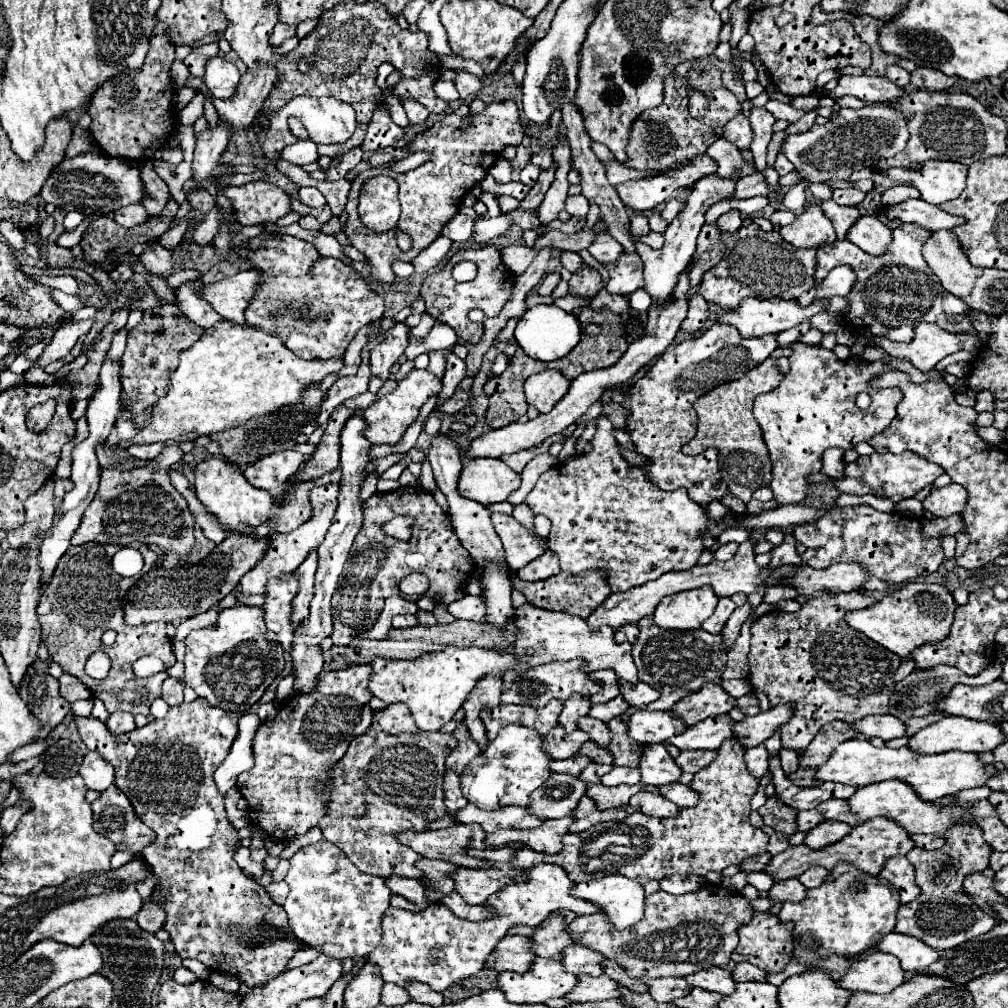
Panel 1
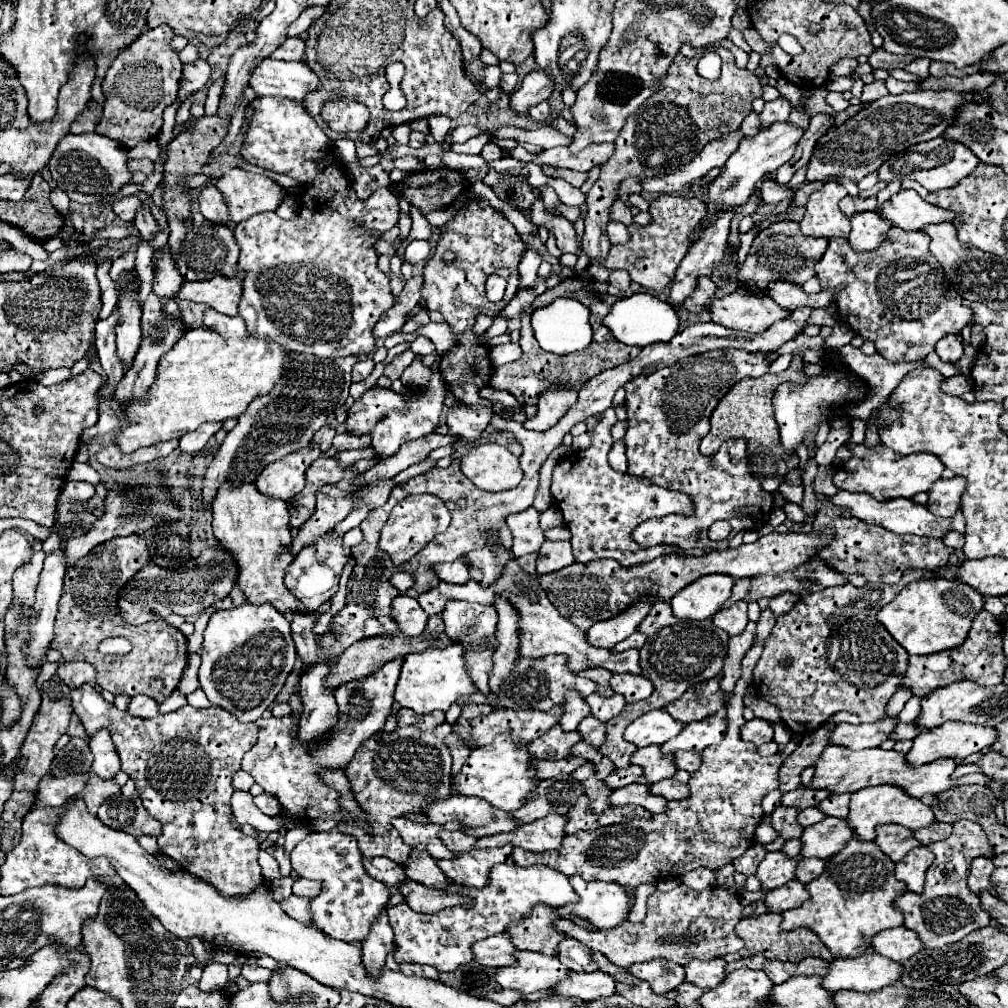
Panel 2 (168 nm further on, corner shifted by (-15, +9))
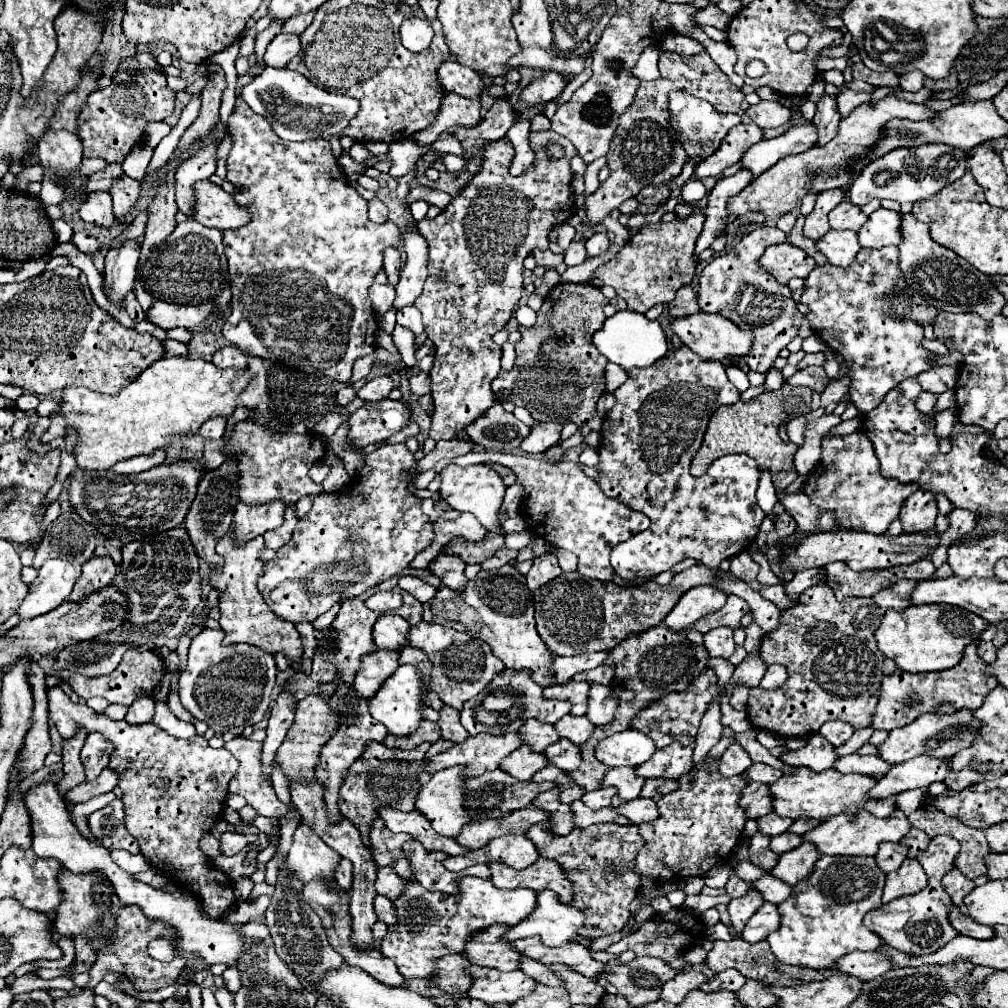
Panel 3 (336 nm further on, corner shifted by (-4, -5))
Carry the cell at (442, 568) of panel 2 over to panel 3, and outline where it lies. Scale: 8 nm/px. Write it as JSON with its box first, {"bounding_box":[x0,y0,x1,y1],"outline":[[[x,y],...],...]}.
{"bounding_box":[398,577,436,603],"outline":[[[400,577],[398,587],[404,589],[406,593],[410,593],[412,597],[416,597],[420,603],[430,601],[436,595],[436,589],[432,585],[428,585],[428,583],[424,583],[418,577]]]}

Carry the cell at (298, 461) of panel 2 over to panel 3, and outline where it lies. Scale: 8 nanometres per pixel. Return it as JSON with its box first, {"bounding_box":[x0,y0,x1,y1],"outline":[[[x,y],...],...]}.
{"bounding_box":[232,503,284,545],"outline":[[[238,503],[234,513],[232,529],[236,545],[244,545],[250,539],[264,535],[266,531],[278,529],[284,523],[284,503],[268,503],[262,507],[248,507],[246,503]]]}

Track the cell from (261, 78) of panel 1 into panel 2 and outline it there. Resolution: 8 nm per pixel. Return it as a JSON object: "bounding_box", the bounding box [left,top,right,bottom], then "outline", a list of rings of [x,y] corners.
{"bounding_box":[269,37,305,61],"outline":[[[289,37],[269,57],[281,59],[281,61],[293,61],[293,59],[303,59],[303,55],[305,55],[305,43],[301,39],[297,39],[297,37]]]}

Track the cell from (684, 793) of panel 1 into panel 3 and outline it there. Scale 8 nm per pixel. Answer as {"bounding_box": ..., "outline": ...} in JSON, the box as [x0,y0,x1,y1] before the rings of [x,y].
{"bounding_box":[616,799,658,825],"outline":[[[634,799],[634,801],[618,805],[616,811],[620,815],[624,815],[634,825],[658,819],[658,807],[656,807],[656,803],[652,799]]]}

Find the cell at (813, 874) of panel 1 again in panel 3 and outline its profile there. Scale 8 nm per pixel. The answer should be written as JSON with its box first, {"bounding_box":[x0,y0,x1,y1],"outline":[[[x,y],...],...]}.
{"bounding_box":[750,875,792,905],"outline":[[[762,875],[754,883],[750,883],[750,889],[756,889],[766,903],[774,903],[774,905],[788,899],[788,895],[792,891],[786,883],[776,881],[776,877],[772,877],[772,875]]]}

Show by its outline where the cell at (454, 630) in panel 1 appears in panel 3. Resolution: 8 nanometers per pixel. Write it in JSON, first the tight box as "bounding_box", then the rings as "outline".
{"bounding_box":[276,695,338,785],"outline":[[[308,695],[308,699],[298,703],[294,725],[290,727],[284,743],[276,751],[276,763],[282,767],[288,781],[292,781],[292,783],[298,781],[304,785],[310,783],[310,779],[314,777],[314,767],[316,767],[320,747],[336,733],[336,723],[338,723],[338,719],[332,715],[328,703],[322,701],[318,695]]]}

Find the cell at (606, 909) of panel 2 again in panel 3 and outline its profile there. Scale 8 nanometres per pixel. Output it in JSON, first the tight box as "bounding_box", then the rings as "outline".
{"bounding_box":[502,889,584,947],"outline":[[[544,889],[536,893],[536,909],[532,915],[522,919],[518,925],[508,927],[502,935],[506,941],[516,941],[522,937],[538,935],[546,947],[556,947],[568,943],[576,935],[578,927],[584,923],[584,913],[576,911],[564,903],[558,903],[556,893]]]}

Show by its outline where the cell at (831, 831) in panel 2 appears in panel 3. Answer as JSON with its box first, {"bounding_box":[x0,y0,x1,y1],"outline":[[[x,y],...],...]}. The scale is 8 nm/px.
{"bounding_box":[770,843,820,887],"outline":[[[802,843],[800,847],[780,855],[778,865],[770,871],[770,875],[794,887],[798,881],[802,881],[812,871],[818,857],[820,853],[816,851],[816,847],[812,847],[810,843]]]}

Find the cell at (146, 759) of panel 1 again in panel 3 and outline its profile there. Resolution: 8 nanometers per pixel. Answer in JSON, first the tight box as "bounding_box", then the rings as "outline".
{"bounding_box":[46,685,238,919],"outline":[[[58,685],[46,687],[46,697],[48,697],[48,719],[56,725],[58,733],[64,739],[70,739],[76,733],[76,727],[82,725],[90,733],[100,731],[106,739],[114,743],[116,749],[112,753],[110,767],[120,775],[118,785],[124,793],[122,803],[124,803],[124,813],[126,813],[126,829],[130,831],[132,837],[136,837],[140,845],[140,853],[146,855],[152,867],[156,871],[162,871],[168,877],[168,881],[172,881],[176,887],[196,893],[202,899],[202,909],[212,919],[220,919],[236,903],[236,897],[234,897],[230,879],[208,863],[208,857],[198,849],[198,841],[202,839],[202,835],[210,833],[212,825],[220,819],[220,811],[228,795],[228,781],[232,779],[238,767],[236,757],[224,747],[212,749],[208,741],[200,735],[192,739],[178,739],[178,737],[168,735],[154,723],[130,725],[126,721],[112,721],[106,715],[98,715],[88,705],[72,703],[72,699]]]}

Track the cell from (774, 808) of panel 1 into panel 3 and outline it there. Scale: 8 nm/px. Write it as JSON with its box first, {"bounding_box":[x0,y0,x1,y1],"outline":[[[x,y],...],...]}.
{"bounding_box":[748,833,778,871],"outline":[[[756,833],[756,835],[750,839],[750,845],[748,845],[750,863],[754,863],[756,867],[760,867],[760,869],[764,869],[764,871],[770,871],[770,869],[778,863],[778,855],[770,851],[768,843],[770,843],[770,839],[768,839],[766,835]]]}

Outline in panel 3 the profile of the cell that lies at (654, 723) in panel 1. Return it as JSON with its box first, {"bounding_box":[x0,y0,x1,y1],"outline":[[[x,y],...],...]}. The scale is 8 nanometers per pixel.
{"bounding_box":[594,729,656,767],"outline":[[[626,729],[602,739],[596,745],[594,755],[606,767],[638,767],[646,759],[650,759],[654,751],[656,745],[650,739],[646,739],[644,733]]]}

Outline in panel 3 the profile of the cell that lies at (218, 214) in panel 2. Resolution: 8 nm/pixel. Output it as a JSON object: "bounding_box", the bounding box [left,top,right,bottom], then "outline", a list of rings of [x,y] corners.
{"bounding_box":[176,143,218,217],"outline":[[[218,143],[200,147],[176,169],[176,203],[182,213],[192,217],[192,187],[198,179],[210,179],[218,167]]]}

